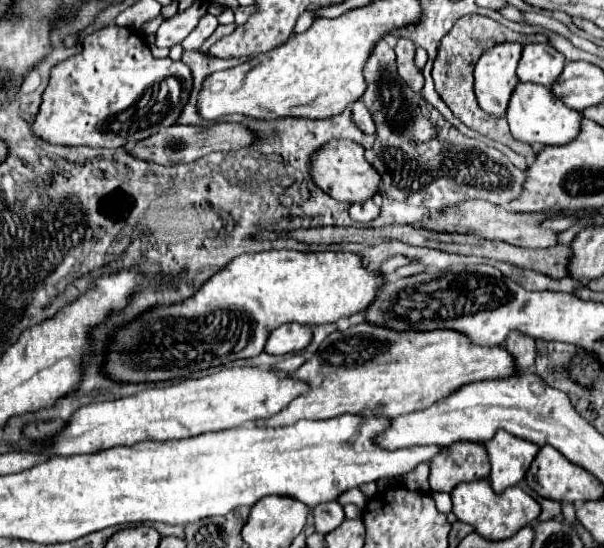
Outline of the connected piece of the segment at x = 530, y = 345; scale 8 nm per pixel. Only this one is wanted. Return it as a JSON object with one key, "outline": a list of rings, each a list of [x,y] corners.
{"outline":[[[512,330],[508,334],[506,348],[508,348],[510,354],[514,354],[516,364],[518,364],[520,370],[528,370],[534,364],[534,358],[537,356],[534,338],[530,338],[530,336],[526,336],[526,334],[518,332],[518,330]]]}

